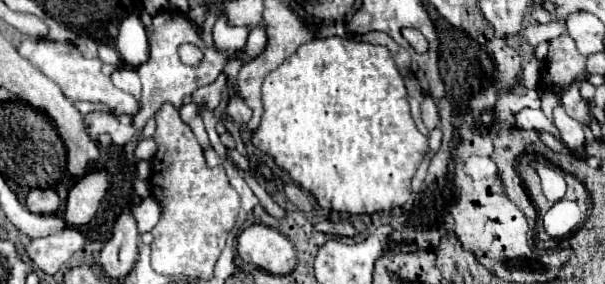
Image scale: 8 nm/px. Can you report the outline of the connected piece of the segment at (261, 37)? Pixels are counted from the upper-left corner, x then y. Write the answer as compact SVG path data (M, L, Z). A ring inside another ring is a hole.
M255 27L255 29L251 29L251 33L249 33L247 45L245 45L245 55L247 55L249 59L253 59L253 57L257 57L259 53L263 53L265 45L267 45L267 31L265 31L263 27Z

